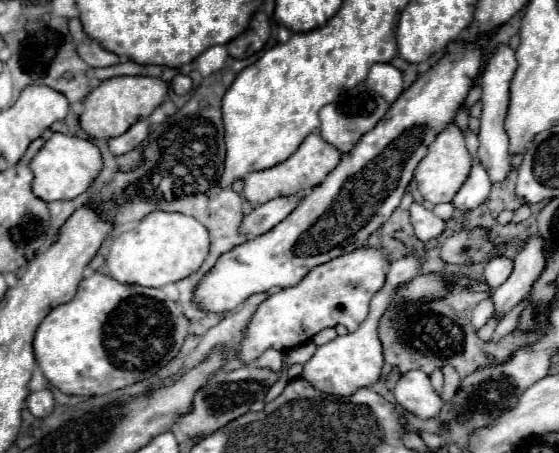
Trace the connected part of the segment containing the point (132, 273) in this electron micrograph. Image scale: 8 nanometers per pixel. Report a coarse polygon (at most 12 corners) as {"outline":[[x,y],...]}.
{"outline":[[150,212],[112,240],[118,282],[160,288],[194,274],[208,230]]}

